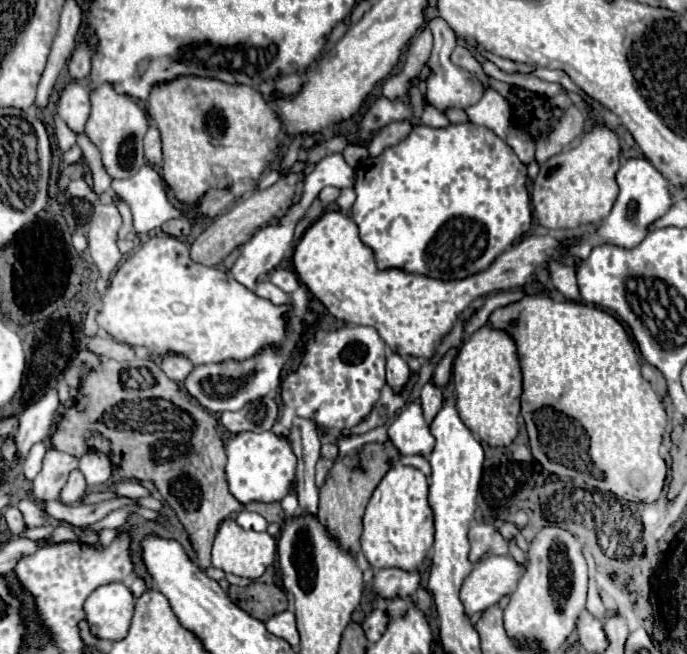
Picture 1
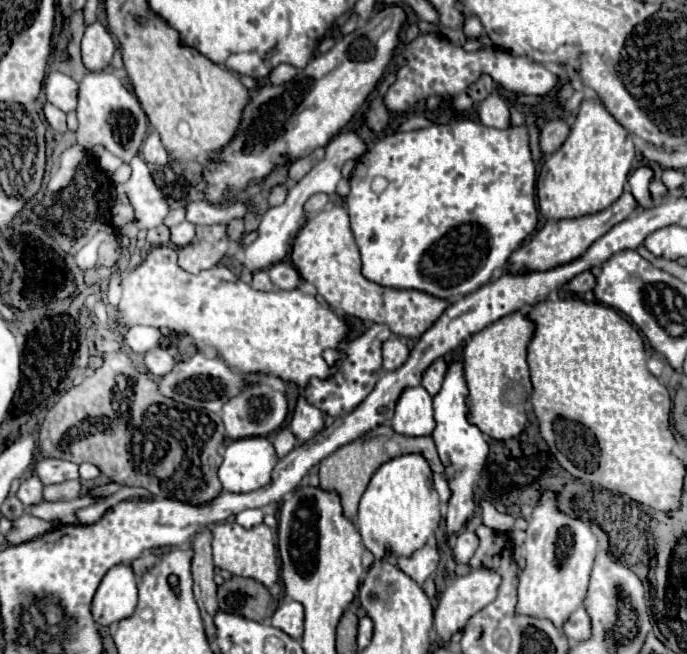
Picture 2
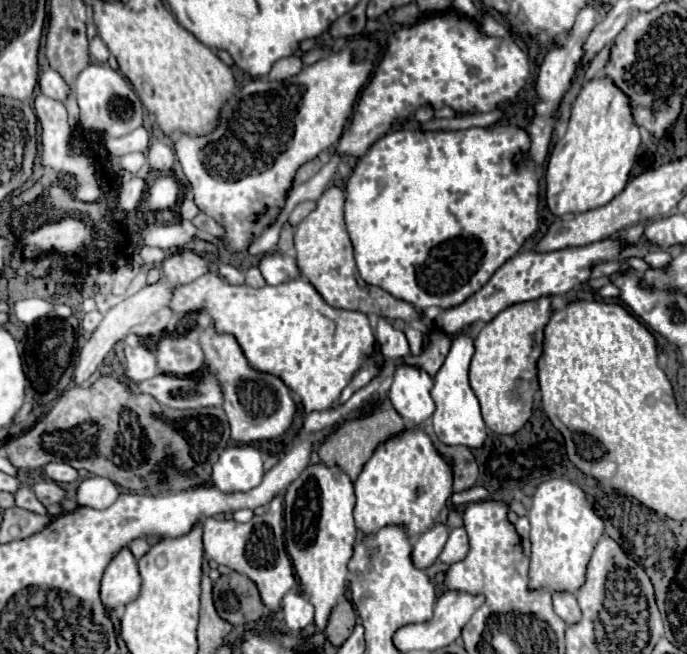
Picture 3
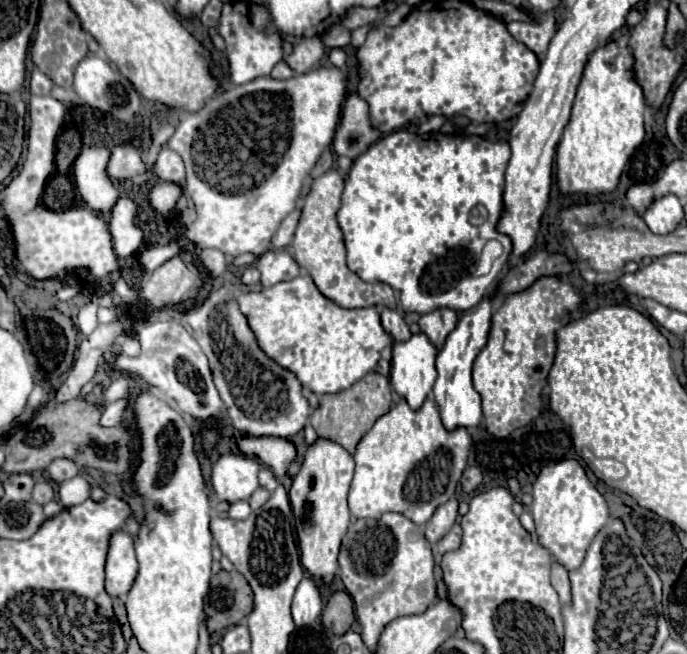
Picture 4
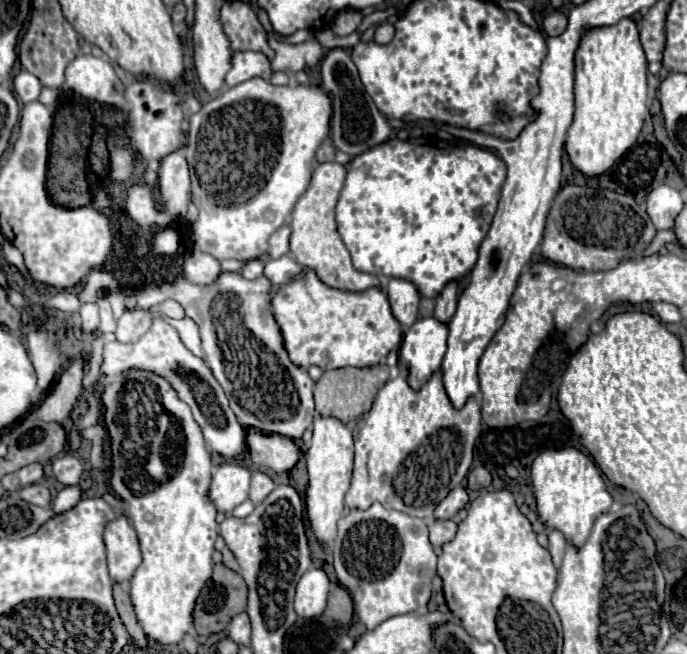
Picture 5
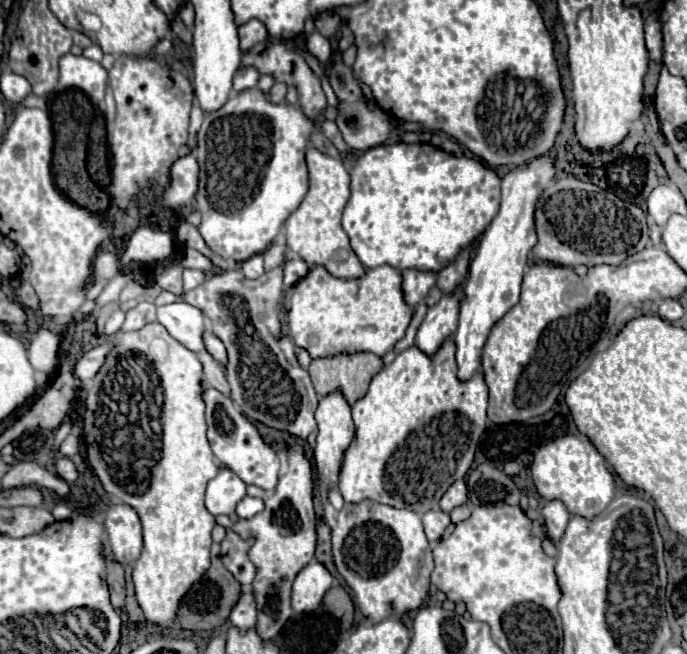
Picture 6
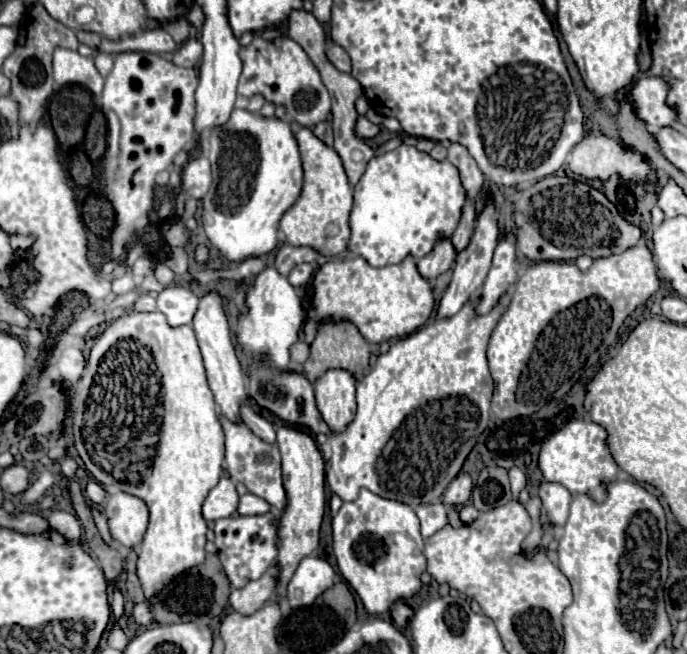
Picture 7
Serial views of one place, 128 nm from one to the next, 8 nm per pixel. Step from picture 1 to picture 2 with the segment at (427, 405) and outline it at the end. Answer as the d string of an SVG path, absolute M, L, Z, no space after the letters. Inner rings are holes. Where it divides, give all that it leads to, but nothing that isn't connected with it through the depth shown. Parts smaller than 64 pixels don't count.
M438 358L434 364L430 364L430 366L424 370L422 386L434 396L434 394L440 390L440 386L442 386L444 374L446 374L446 360L444 360L444 358Z

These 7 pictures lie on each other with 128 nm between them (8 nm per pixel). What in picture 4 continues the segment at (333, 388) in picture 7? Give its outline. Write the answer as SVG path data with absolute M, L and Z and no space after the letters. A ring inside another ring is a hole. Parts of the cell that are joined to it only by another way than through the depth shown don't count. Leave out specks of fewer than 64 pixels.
M318 436L314 444L308 446L304 464L296 474L290 488L290 504L294 512L294 522L300 540L300 560L312 578L330 582L338 572L336 556L340 550L340 540L346 534L350 522L350 510L346 504L348 488L354 476L352 454L334 440Z

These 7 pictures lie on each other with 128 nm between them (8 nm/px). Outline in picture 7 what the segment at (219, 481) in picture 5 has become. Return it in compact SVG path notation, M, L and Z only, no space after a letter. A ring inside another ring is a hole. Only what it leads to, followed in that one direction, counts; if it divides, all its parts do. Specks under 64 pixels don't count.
M222 476L220 482L206 496L202 504L202 516L206 522L232 516L236 512L236 504L238 504L238 492L234 488L234 482L228 476Z

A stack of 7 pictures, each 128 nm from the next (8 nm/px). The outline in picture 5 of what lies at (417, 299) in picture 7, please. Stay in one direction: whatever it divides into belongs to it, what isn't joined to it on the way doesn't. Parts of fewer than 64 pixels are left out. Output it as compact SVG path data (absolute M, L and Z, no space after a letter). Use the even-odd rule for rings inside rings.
M304 270L298 278L278 288L272 298L276 322L282 328L290 360L302 368L312 364L322 370L344 366L374 366L386 360L388 352L402 342L402 326L392 316L388 294L382 286L362 292L326 286L314 270Z

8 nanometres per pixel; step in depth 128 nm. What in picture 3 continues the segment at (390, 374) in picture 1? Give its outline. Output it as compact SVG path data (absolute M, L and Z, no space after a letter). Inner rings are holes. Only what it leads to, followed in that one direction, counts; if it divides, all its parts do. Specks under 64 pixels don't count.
M386 318L378 320L376 342L378 342L384 358L404 358L410 354L410 346L408 346L404 332L396 330Z

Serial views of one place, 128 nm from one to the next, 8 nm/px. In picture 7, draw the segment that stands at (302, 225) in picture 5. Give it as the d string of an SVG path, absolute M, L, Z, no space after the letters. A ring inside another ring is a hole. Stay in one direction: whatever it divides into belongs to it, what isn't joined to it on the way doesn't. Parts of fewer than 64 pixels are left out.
M296 128L294 138L302 156L304 186L294 206L284 212L280 220L280 230L286 234L292 246L312 246L324 256L344 258L348 256L346 244L350 238L348 212L352 210L352 186L348 184L348 178L344 174L342 160L338 152L316 138L310 128Z

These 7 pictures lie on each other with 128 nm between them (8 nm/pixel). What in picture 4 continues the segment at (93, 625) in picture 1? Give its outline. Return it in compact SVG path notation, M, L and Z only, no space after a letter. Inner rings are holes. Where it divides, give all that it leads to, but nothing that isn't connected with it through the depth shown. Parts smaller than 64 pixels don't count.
M116 530L110 536L108 562L106 562L106 590L112 598L126 596L138 574L138 560L134 554L132 536L124 530Z

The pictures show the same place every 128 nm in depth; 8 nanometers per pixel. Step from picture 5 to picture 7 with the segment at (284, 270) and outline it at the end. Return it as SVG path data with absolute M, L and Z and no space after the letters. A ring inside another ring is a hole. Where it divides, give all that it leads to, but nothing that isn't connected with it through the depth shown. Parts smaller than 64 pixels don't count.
M298 264L296 268L292 268L292 272L288 274L288 280L294 288L300 288L302 284L306 284L314 274L314 268L312 264Z

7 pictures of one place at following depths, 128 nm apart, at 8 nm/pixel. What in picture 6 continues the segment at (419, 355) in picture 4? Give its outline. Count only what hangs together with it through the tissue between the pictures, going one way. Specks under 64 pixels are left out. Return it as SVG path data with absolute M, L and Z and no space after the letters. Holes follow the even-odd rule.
M456 292L456 296L442 296L438 304L428 308L416 334L416 346L422 352L434 354L440 344L456 332L456 308L460 308L460 292Z

